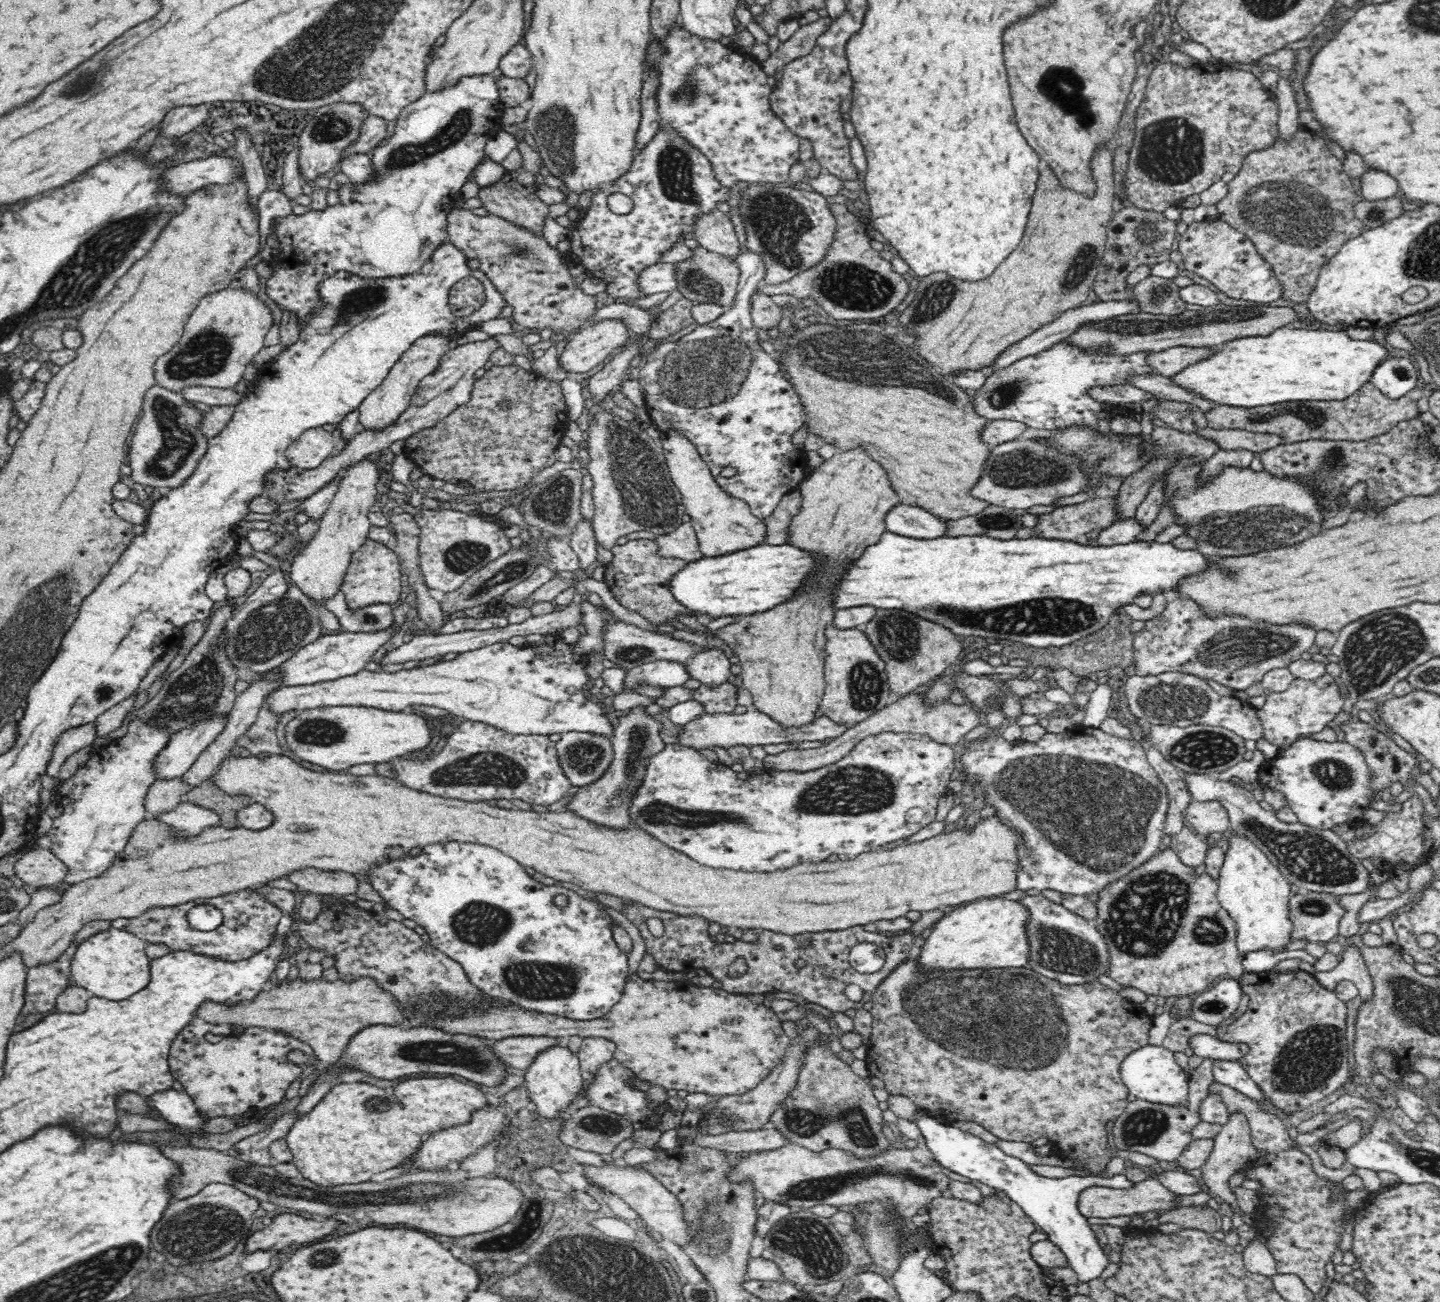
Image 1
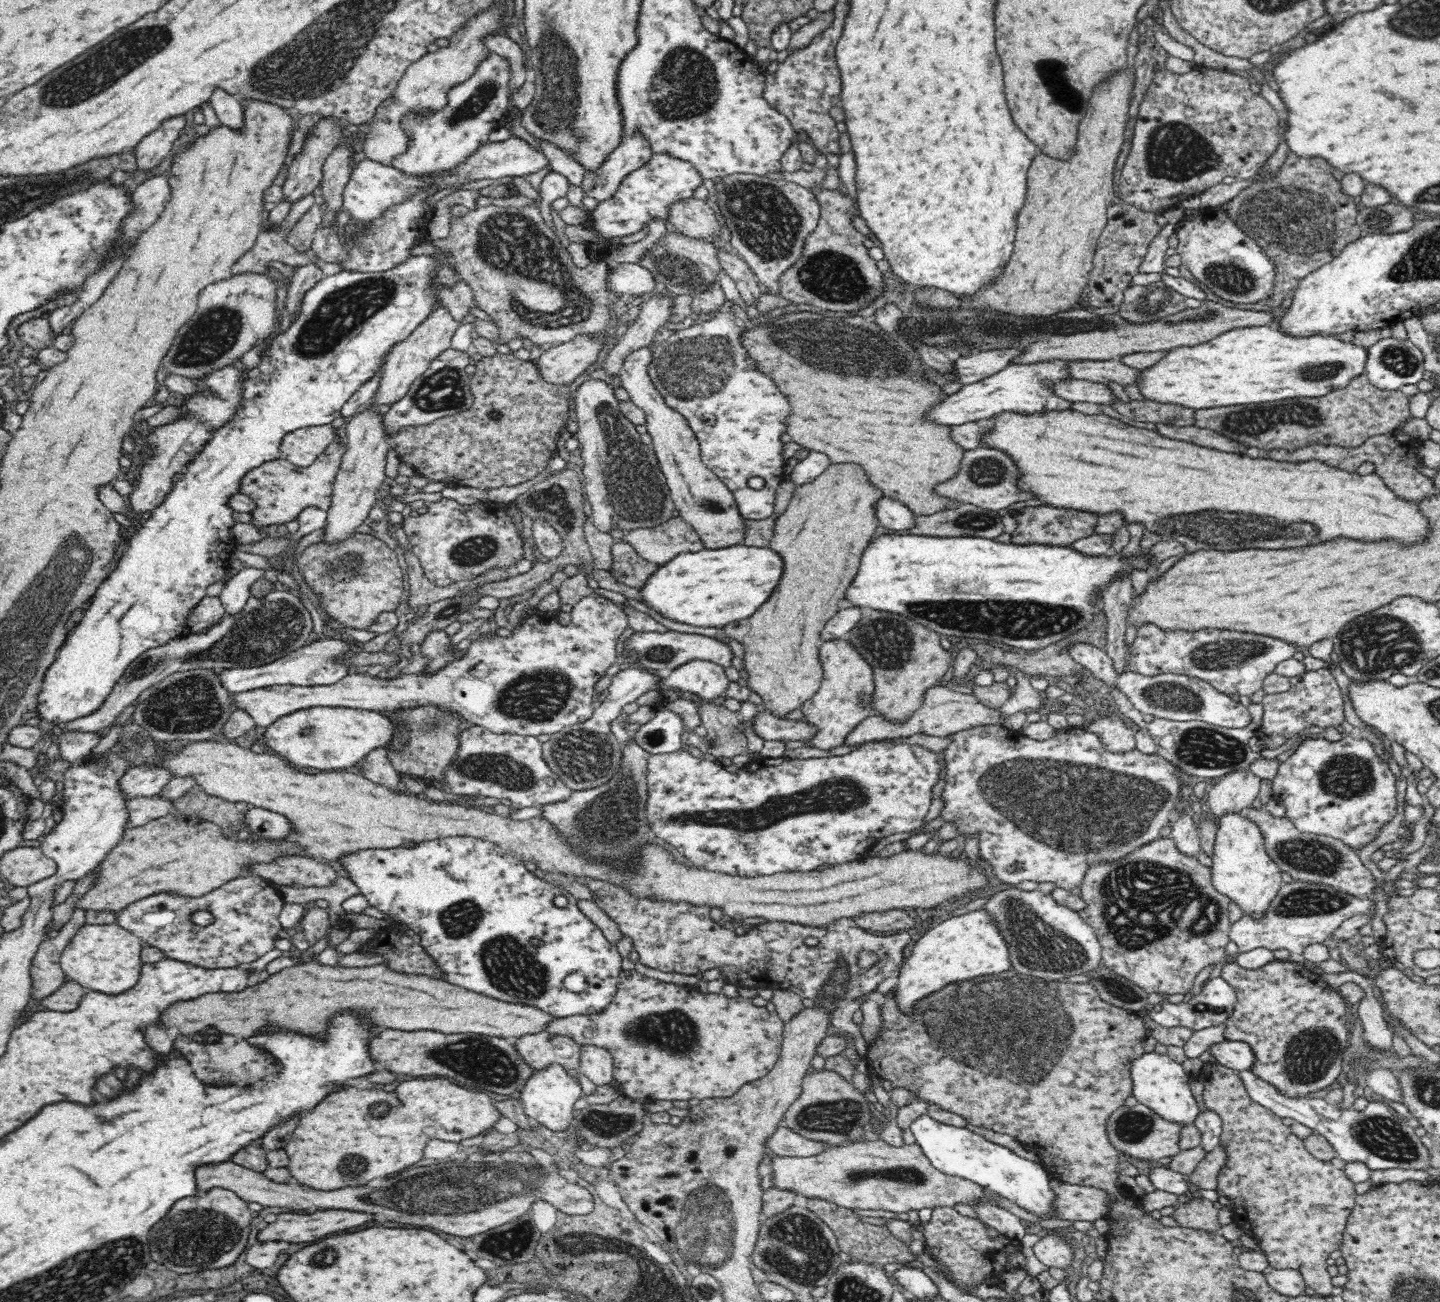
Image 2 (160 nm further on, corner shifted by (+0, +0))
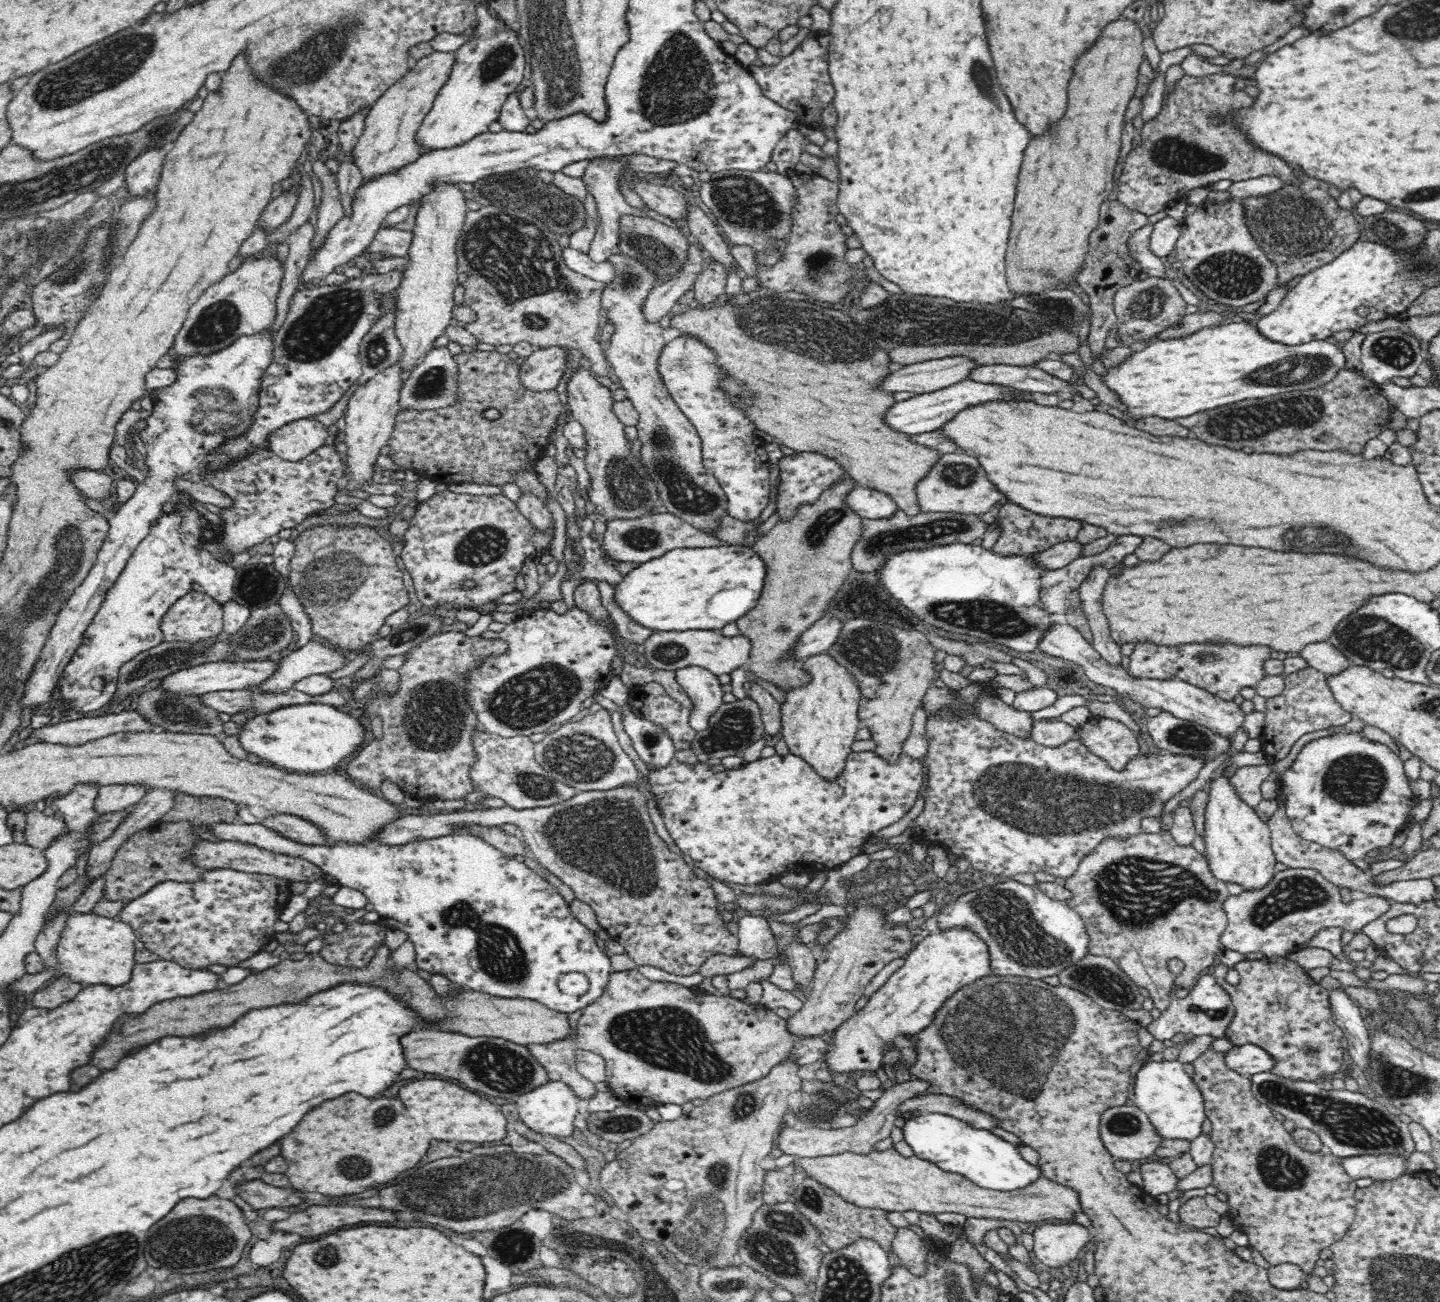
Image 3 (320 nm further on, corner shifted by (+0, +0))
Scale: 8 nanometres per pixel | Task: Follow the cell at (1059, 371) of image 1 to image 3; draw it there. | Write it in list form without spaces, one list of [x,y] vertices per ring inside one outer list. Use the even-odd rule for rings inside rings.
[[[965,379],[959,383],[934,390],[934,392],[926,392],[916,394],[894,404],[894,408],[890,408],[890,412],[886,412],[882,416],[882,421],[888,424],[892,430],[902,432],[905,435],[919,435],[925,432],[932,432],[940,428],[942,424],[946,424],[948,420],[952,420],[958,412],[964,410],[972,404],[982,404],[990,402],[990,400],[1025,400],[1022,396],[1014,394],[1014,389],[1010,387],[1002,387],[995,384],[982,384],[970,379]]]

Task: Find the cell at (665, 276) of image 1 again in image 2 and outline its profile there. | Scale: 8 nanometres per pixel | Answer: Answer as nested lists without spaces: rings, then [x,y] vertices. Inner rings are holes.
[[[621,263],[607,271],[607,287],[616,295],[620,293],[644,296],[654,290],[655,279],[649,270],[638,264]]]

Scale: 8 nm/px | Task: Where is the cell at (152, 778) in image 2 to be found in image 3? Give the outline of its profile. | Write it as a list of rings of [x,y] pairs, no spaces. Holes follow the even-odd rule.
[[[110,785],[99,788],[92,807],[98,816],[114,814],[136,804],[146,791],[142,786]]]

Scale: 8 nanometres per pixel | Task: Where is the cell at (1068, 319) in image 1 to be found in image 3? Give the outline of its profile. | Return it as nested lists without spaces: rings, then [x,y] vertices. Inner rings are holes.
[[[948,357],[898,367],[884,376],[878,390],[922,394],[964,381],[977,365],[968,358]]]

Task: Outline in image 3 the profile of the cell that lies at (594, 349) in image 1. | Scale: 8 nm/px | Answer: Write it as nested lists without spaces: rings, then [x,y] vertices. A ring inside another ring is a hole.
[[[546,347],[532,352],[519,366],[522,386],[534,392],[554,390],[566,368],[562,347]]]

